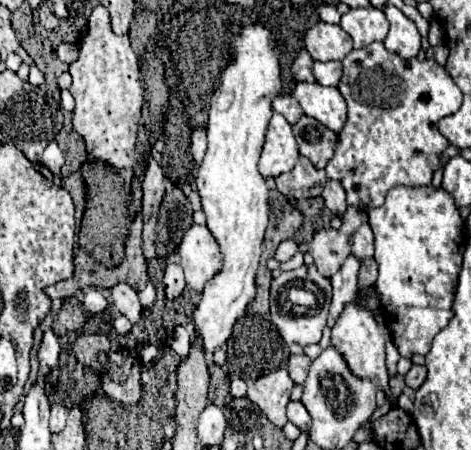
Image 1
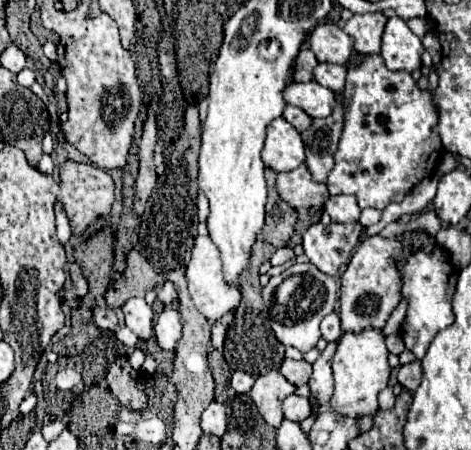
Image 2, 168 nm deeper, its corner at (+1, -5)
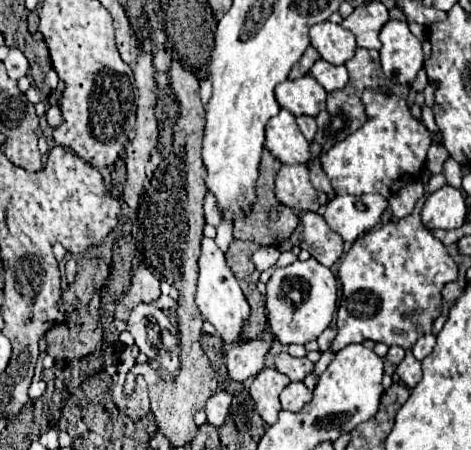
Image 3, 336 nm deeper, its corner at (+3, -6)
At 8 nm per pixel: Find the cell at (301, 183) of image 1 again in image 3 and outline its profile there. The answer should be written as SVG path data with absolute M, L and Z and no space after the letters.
M283 164L275 178L275 196L291 208L301 212L317 212L327 204L327 194L313 188L309 180L309 168L305 164Z

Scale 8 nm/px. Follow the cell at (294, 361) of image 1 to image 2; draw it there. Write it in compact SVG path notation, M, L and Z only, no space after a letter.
M285 359L285 361L281 363L279 371L281 371L283 377L285 377L289 383L293 383L295 387L307 383L309 377L311 377L311 373L313 373L313 369L311 369L311 365L309 365L307 361L293 361L293 359Z

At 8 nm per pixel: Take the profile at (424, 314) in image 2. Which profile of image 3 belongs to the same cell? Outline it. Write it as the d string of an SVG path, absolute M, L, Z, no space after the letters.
M425 334L425 336L421 336L421 338L415 342L415 346L411 348L411 352L413 352L413 356L415 356L417 360L423 360L423 358L433 350L433 346L435 346L435 336L433 336L433 334Z

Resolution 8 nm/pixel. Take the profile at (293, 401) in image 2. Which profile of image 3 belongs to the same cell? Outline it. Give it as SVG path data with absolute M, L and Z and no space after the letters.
M291 382L281 392L283 410L289 410L289 412L299 412L309 400L311 400L311 390L303 382Z

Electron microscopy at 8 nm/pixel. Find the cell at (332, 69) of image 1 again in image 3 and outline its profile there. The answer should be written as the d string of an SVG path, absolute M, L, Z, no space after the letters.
M317 60L311 68L311 76L327 90L327 92L333 92L333 90L341 90L345 88L345 84L349 82L349 76L347 76L347 68L345 66L333 66L325 60Z

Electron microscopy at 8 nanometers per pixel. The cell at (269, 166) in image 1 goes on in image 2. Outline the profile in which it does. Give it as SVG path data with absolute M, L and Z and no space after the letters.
M283 117L271 121L261 157L263 163L277 173L297 169L305 161L305 147L299 131Z

